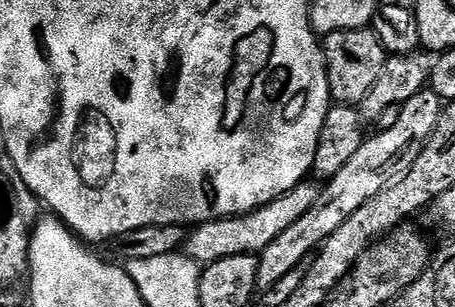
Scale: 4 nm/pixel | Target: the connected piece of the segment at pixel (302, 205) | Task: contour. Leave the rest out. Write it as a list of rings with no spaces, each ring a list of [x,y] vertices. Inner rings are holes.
[[[304,182],[293,186],[293,190],[285,190],[273,202],[255,208],[240,216],[226,216],[220,220],[210,220],[204,224],[196,224],[186,233],[181,249],[182,255],[189,257],[193,263],[206,266],[213,262],[221,262],[221,258],[233,258],[237,254],[254,256],[265,250],[269,242],[274,242],[278,235],[289,230],[297,218],[306,214],[319,201],[321,188],[318,183]]]

